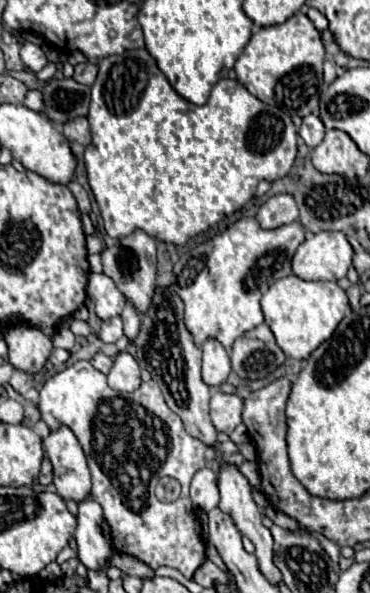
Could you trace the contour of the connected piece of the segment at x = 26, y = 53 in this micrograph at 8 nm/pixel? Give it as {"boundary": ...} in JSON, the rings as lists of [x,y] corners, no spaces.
{"boundary":[[[25,42],[23,44],[23,48],[21,48],[21,60],[33,72],[39,72],[47,64],[47,58],[45,58],[43,50],[37,44],[31,44],[31,42]]]}

